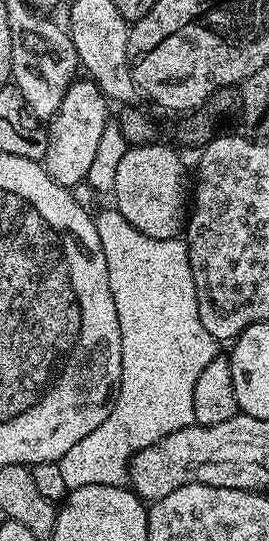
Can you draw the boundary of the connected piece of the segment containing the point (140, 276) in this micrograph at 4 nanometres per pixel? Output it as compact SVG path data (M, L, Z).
M116 208L110 210L96 211L95 221L99 232L99 244L103 244L103 256L107 260L107 280L111 284L111 296L115 300L115 312L119 316L119 332L121 333L121 385L118 386L116 395L109 407L107 420L95 428L95 432L83 436L75 448L69 449L61 457L59 463L63 472L63 481L67 484L69 491L78 490L87 484L107 484L108 486L125 486L129 481L129 464L133 457L145 448L151 448L163 436L171 436L171 432L179 432L179 428L187 428L195 423L195 383L199 381L199 376L203 373L203 368L211 364L211 360L219 357L219 343L217 339L203 328L203 320L199 320L199 304L197 303L197 293L195 292L195 280L191 272L191 260L189 259L189 244L184 237L178 236L171 239L152 239L151 236L144 235L137 231L131 223L124 218Z

